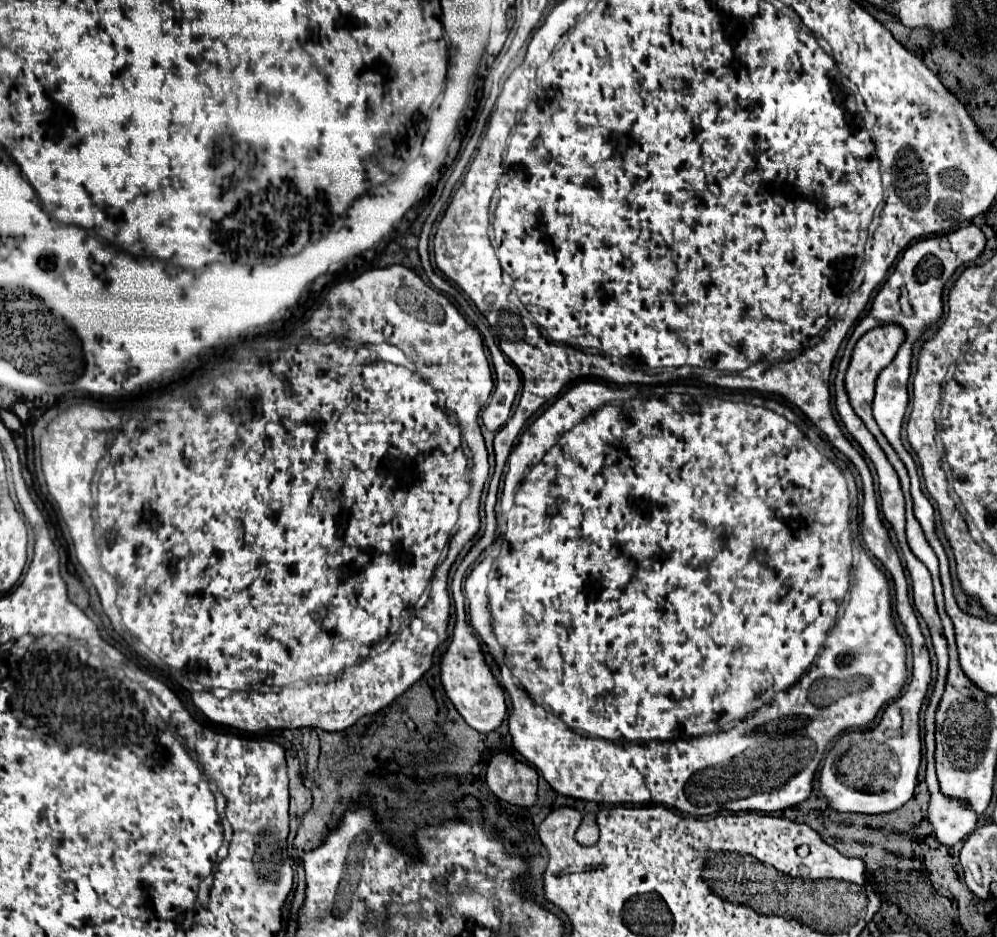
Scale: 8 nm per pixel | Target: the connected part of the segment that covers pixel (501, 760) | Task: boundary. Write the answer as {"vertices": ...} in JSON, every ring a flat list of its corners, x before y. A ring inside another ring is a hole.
{"vertices":[[494,755,488,763,486,783,490,791,502,801,532,807,538,793,538,773,512,755]]}

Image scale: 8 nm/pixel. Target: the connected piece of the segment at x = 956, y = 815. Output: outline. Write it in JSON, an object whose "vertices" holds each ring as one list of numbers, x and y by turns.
{"vertices":[[926,709,924,715,924,741,926,741,926,785,930,793,930,805,926,819,934,827,936,839,952,847,970,835,976,827,976,815,962,807,956,799,944,797,938,789,936,771,934,771,934,709]]}

